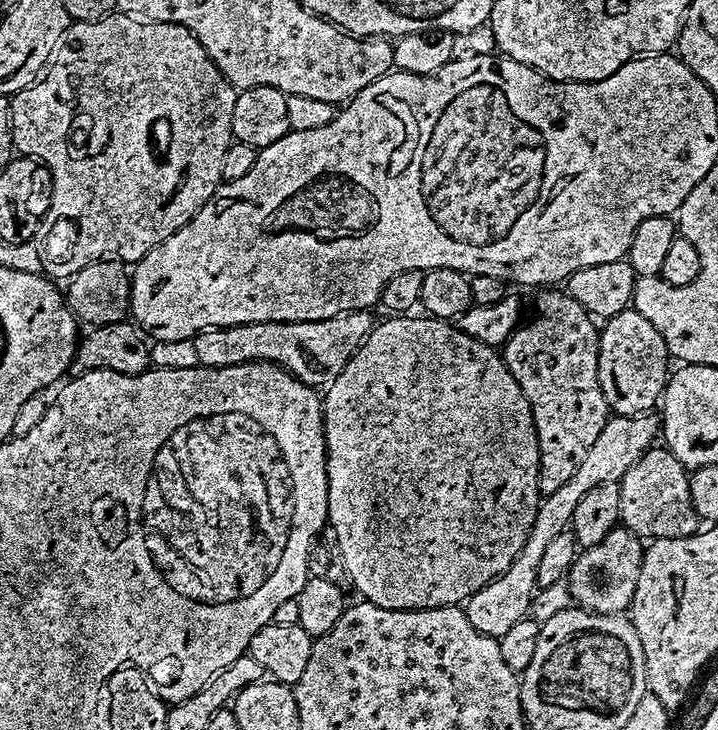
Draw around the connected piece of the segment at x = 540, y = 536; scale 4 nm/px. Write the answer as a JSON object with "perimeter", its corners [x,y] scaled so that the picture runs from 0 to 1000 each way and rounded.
{"perimeter":[[[898,567],[894,570],[861,570],[854,568],[838,584],[838,595],[833,595],[833,601],[823,608],[822,616],[816,621],[816,627],[811,627],[811,634],[805,637],[805,644],[799,644],[799,651],[772,677],[756,681],[749,693],[749,704],[744,710],[744,721],[733,737],[733,745],[710,770],[710,775],[694,792],[688,792],[671,808],[666,808],[645,829],[649,847],[660,863],[677,871],[696,873],[716,858],[716,852],[731,848],[737,842],[747,793],[749,792],[749,770],[755,770],[755,758],[760,753],[762,745],[777,732],[792,727],[799,699],[805,699],[805,688],[827,671],[827,666],[840,663],[862,663],[865,655],[900,622],[903,615],[909,612],[916,603],[916,575],[912,568]]]}

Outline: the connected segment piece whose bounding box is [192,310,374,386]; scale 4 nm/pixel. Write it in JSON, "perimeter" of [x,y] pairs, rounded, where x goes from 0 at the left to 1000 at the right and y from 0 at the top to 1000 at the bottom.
{"perimeter":[[[474,427],[437,441],[348,441],[319,449],[288,449],[267,466],[281,504],[313,504],[333,499],[386,499],[422,526],[455,529],[521,448],[519,429]]]}

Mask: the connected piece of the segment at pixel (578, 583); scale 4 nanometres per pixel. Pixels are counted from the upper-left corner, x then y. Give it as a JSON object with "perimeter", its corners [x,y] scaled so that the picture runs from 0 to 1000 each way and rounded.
{"perimeter":[[[868,721],[854,723],[838,742],[813,751],[792,778],[788,799],[795,821],[818,838],[836,838],[840,844],[873,840],[880,830],[896,763],[893,736]]]}

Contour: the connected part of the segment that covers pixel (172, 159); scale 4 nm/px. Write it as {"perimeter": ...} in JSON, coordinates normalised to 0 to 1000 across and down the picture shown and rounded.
{"perimeter":[[[163,15],[141,22],[136,27],[107,27],[96,32],[56,108],[40,121],[24,126],[14,137],[17,195],[21,207],[29,214],[43,214],[56,219],[67,229],[67,237],[72,240],[70,284],[75,288],[75,293],[96,301],[106,316],[106,336],[97,337],[97,348],[75,348],[72,340],[58,347],[60,377],[74,385],[89,386],[104,378],[109,370],[136,356],[159,356],[178,364],[188,363],[189,358],[196,356],[214,337],[220,337],[231,326],[237,326],[237,321],[259,310],[259,304],[265,304],[270,293],[281,288],[281,282],[309,251],[306,244],[309,215],[326,196],[323,163],[330,130],[330,122],[325,121],[320,111],[309,103],[304,90],[298,90],[281,58],[276,58],[276,52],[265,47],[259,36],[203,27]]]}

